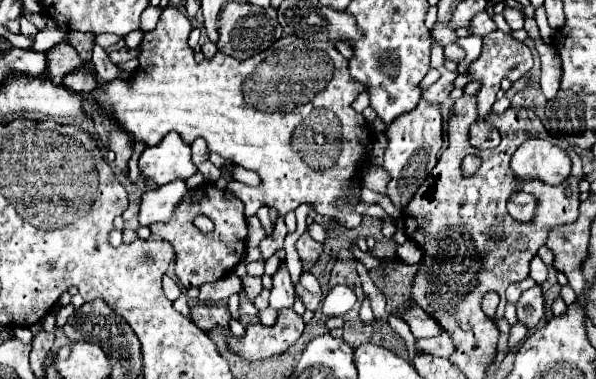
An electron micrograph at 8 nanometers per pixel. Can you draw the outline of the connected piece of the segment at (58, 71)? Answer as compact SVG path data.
M62 43L62 45L56 45L52 51L46 53L50 57L50 65L48 65L48 71L50 71L50 77L66 77L66 75L72 75L74 71L78 71L80 67L84 67L86 63L80 59L80 55L70 49L68 43Z

